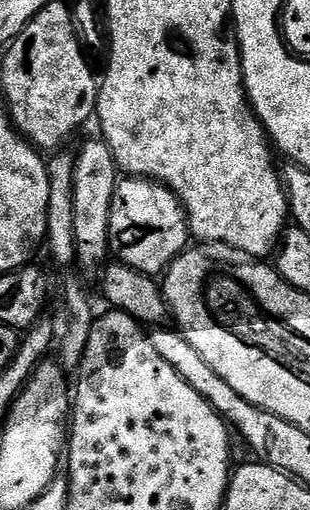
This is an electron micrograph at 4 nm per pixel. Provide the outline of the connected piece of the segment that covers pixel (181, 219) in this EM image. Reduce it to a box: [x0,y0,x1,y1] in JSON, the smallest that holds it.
[110,176,191,277]

